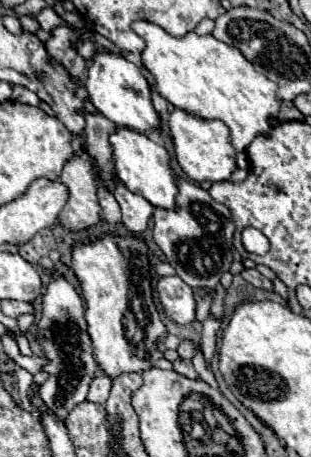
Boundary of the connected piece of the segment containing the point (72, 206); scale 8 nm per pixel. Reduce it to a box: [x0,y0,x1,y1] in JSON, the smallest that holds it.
[59,151,101,231]

